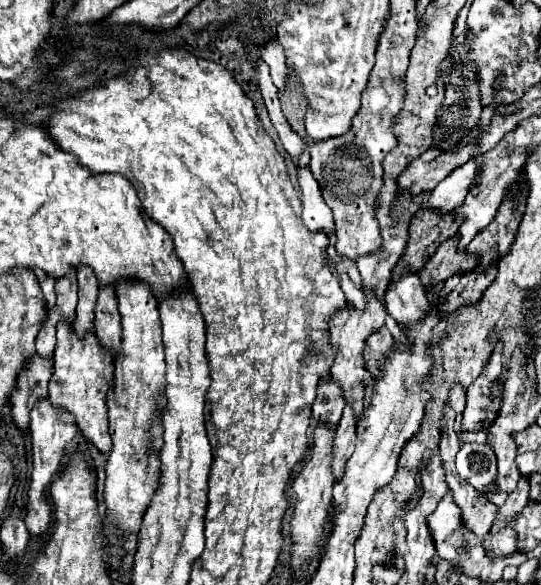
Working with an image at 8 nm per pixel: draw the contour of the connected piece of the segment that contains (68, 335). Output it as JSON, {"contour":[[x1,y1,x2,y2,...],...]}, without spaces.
{"contour":[[58,322,56,326,56,350,54,350,54,374,50,380,50,398,56,406,66,408,82,432,100,452,110,452,108,414,106,414,106,382,110,382,110,348,102,346,96,332,88,330,84,338,78,336,72,322]]}

